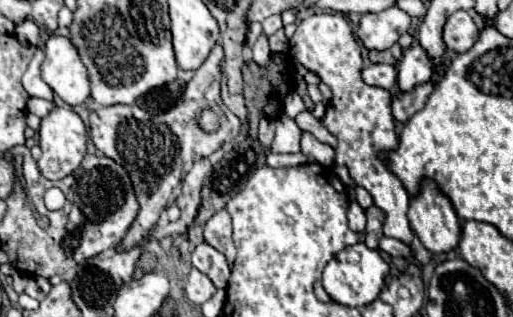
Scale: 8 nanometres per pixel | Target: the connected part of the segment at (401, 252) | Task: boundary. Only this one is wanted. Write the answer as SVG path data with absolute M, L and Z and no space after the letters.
M390 237L380 239L380 251L388 253L392 257L404 257L404 259L412 257L412 249L406 243L402 243L398 239L390 239Z

